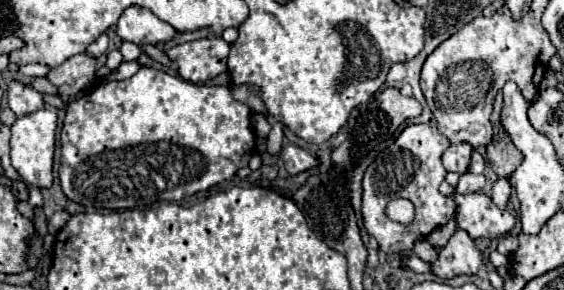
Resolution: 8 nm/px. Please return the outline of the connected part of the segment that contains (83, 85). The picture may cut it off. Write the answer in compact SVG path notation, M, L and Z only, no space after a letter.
M86 52L76 54L58 68L52 68L46 78L58 88L58 96L68 102L68 98L78 96L96 80L96 58Z

